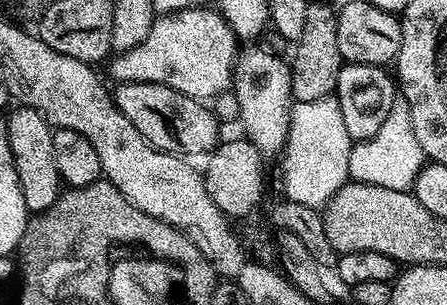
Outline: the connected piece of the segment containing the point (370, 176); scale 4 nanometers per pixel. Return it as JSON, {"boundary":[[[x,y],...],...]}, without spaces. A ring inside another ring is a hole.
{"boundary":[[[398,98],[394,106],[390,106],[390,114],[386,114],[386,122],[382,122],[378,134],[369,140],[353,143],[348,175],[358,184],[408,190],[415,185],[416,175],[425,163],[422,146],[418,146],[418,138],[414,138],[414,122],[410,122],[408,104],[403,98]]]}

